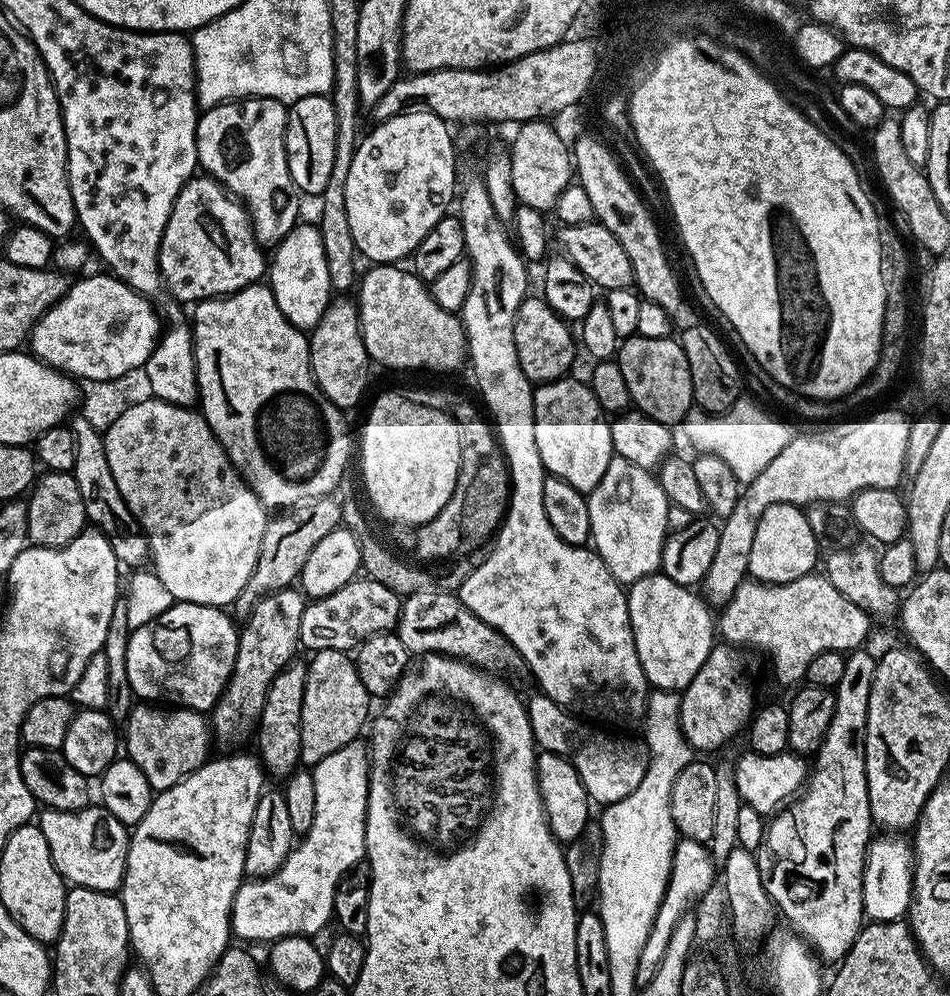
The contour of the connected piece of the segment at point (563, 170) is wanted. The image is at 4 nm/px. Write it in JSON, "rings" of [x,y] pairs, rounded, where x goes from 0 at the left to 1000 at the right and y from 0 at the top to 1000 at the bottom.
{"rings":[[[573,118],[551,121],[544,128],[547,130],[544,131],[543,138],[539,141],[539,149],[535,153],[537,179],[541,183],[544,202],[572,214],[584,210],[585,201],[592,191],[596,191],[604,181],[603,154],[577,123]]]}

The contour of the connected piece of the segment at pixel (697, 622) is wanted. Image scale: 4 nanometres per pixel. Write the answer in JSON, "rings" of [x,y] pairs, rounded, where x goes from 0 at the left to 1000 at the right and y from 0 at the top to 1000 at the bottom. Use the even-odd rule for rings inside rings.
{"rings":[[[696,574],[669,581],[660,591],[668,652],[683,688],[694,694],[719,694],[753,648],[754,633],[746,614],[748,611],[729,594],[723,587],[714,586]]]}

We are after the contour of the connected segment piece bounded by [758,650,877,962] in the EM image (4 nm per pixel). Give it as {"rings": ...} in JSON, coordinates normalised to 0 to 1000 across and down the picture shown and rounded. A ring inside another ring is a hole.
{"rings":[[[898,653],[892,656],[891,673],[878,692],[878,721],[874,725],[874,733],[869,733],[865,749],[857,756],[848,790],[837,806],[818,814],[812,820],[804,837],[803,848],[798,855],[804,894],[813,904],[816,915],[829,923],[828,931],[867,966],[887,964],[899,942],[903,942],[905,933],[912,927],[909,861],[914,858],[914,848],[920,839],[920,824],[909,768],[909,738],[916,713],[916,689],[920,689],[923,660],[909,654]]]}

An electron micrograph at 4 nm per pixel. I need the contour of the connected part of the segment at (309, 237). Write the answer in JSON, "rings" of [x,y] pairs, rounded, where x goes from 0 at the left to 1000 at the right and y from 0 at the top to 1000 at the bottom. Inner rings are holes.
{"rings":[[[313,224],[312,228],[297,239],[284,257],[280,281],[286,290],[293,311],[301,315],[303,322],[317,331],[327,331],[351,300],[347,287],[347,271],[343,271],[343,247],[339,247],[339,235],[332,224]]]}

